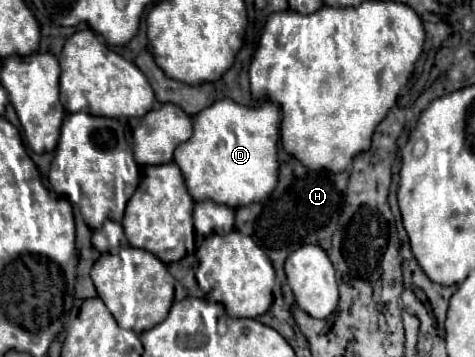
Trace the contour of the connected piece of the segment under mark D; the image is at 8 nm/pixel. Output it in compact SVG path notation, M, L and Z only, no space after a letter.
M223 99L199 111L193 117L193 137L187 143L181 143L175 149L173 161L181 167L187 189L195 201L211 199L213 203L223 203L227 207L245 207L255 201L267 199L277 187L279 175L279 157L277 157L277 141L279 141L279 105L273 101L265 101L259 107L245 107L231 99Z

